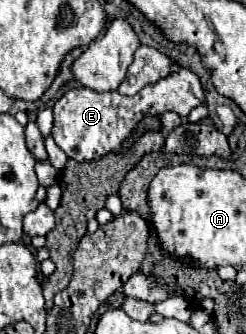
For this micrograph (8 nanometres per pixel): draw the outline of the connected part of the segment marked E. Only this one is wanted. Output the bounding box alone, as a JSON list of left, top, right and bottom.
[53,68,203,162]

